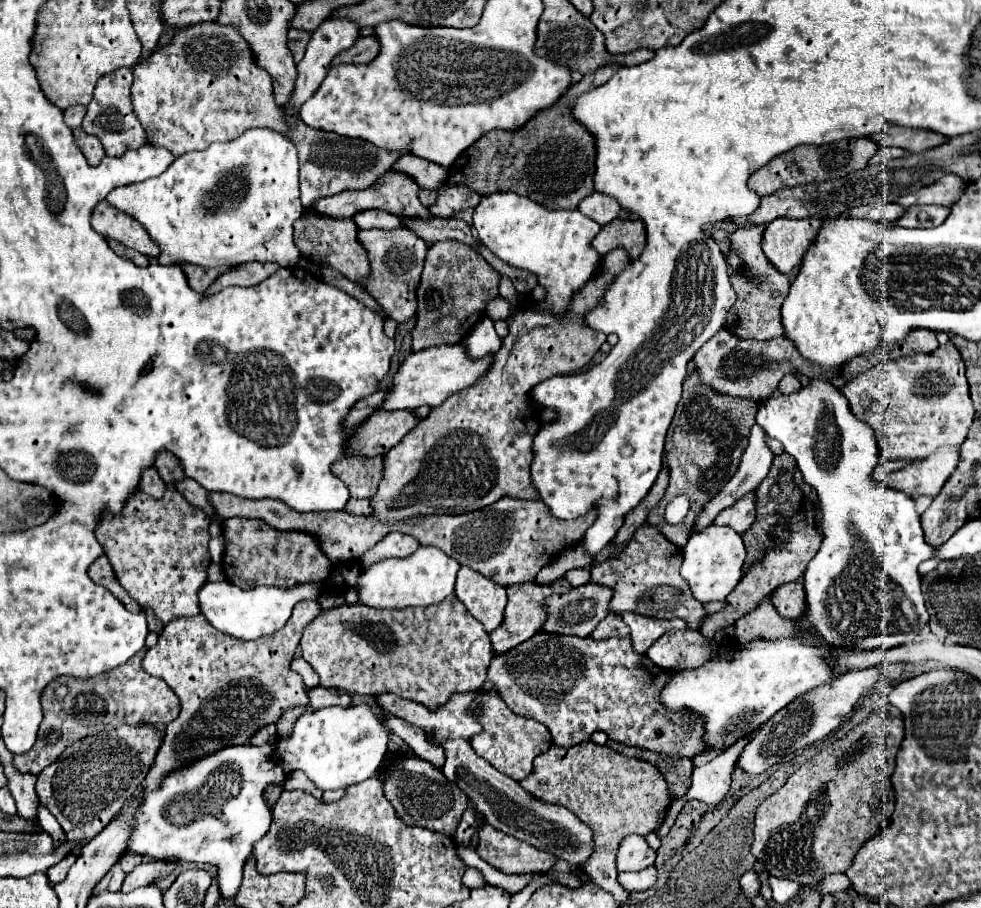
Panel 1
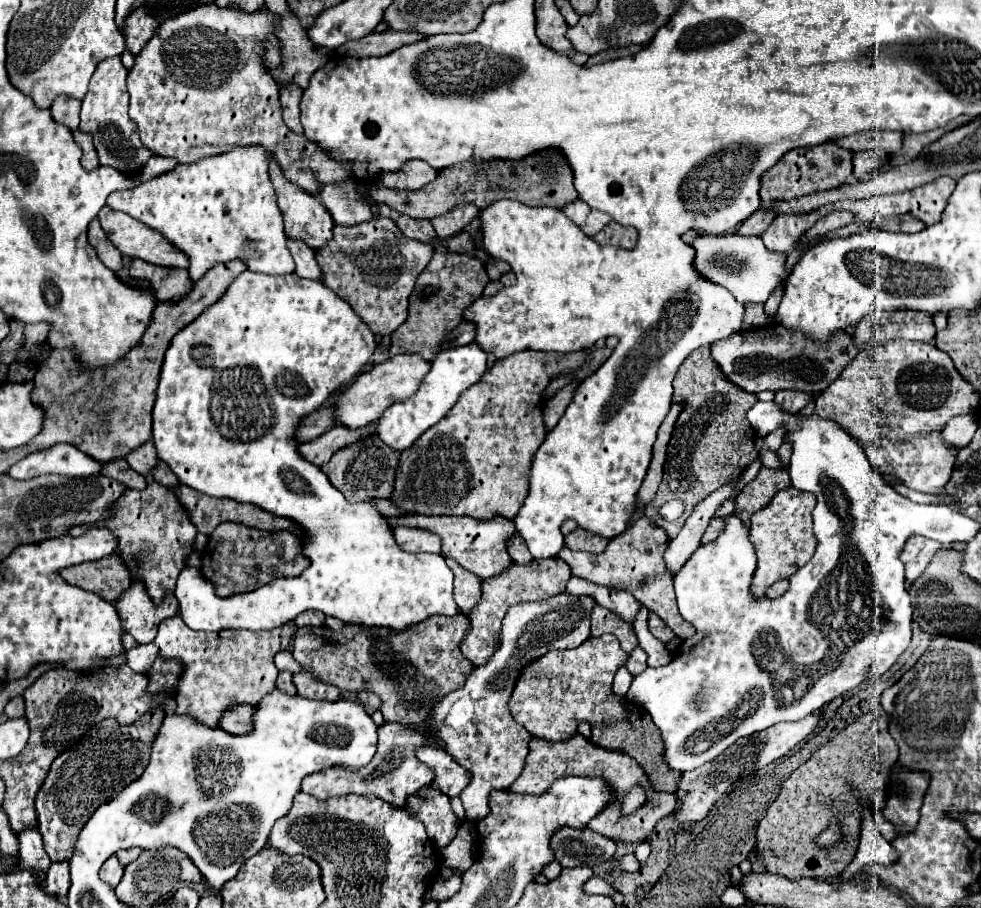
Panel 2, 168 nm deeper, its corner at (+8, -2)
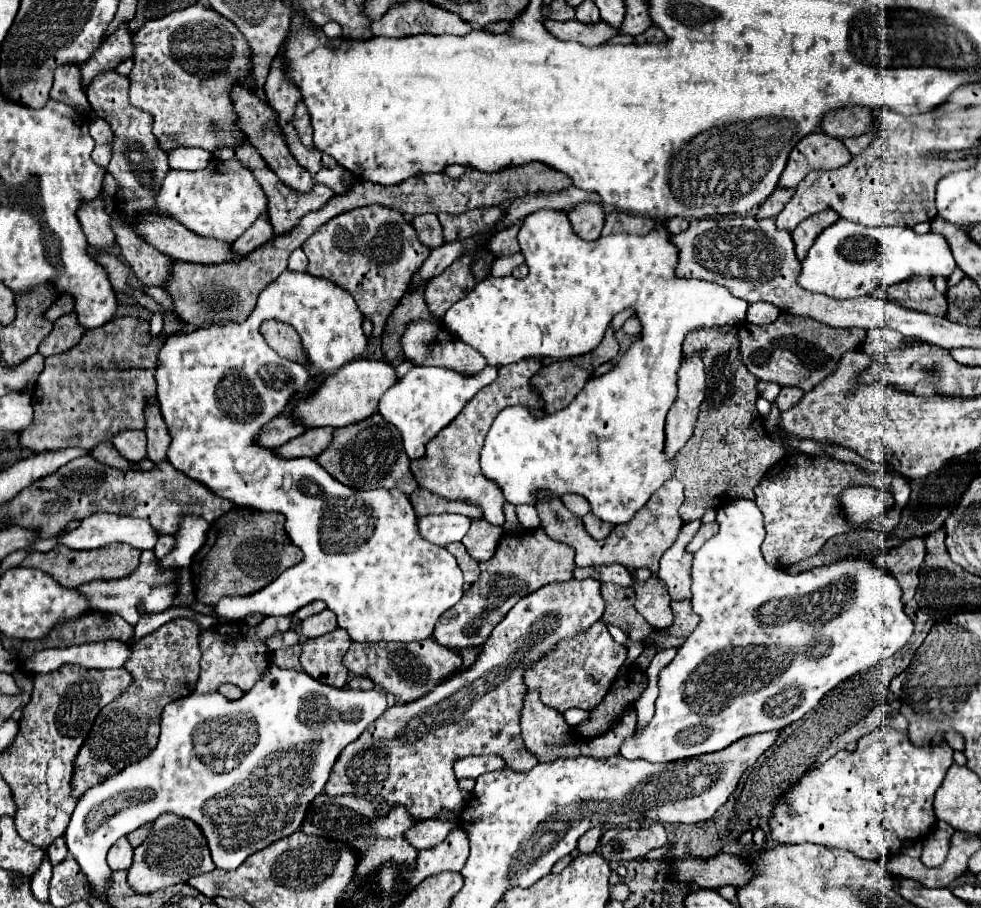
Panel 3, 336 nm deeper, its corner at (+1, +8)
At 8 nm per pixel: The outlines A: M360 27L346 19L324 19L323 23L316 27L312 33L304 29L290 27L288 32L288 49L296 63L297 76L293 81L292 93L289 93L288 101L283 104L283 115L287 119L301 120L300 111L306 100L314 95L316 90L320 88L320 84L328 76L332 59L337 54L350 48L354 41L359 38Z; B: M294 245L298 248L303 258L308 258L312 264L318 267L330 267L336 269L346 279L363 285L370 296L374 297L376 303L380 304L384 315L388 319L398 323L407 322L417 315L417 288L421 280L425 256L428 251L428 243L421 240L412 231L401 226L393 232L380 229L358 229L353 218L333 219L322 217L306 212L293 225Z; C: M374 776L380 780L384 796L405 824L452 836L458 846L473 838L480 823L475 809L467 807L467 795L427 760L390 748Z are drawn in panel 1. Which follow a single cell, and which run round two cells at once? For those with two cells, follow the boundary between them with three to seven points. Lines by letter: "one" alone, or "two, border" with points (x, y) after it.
A: two, border (311, 33), (304, 53), (296, 65)
B: two, border (359, 229), (356, 237), (367, 252), (370, 262), (370, 273), (362, 282), (363, 284)
C: two, border (467, 807), (459, 821), (452, 835)

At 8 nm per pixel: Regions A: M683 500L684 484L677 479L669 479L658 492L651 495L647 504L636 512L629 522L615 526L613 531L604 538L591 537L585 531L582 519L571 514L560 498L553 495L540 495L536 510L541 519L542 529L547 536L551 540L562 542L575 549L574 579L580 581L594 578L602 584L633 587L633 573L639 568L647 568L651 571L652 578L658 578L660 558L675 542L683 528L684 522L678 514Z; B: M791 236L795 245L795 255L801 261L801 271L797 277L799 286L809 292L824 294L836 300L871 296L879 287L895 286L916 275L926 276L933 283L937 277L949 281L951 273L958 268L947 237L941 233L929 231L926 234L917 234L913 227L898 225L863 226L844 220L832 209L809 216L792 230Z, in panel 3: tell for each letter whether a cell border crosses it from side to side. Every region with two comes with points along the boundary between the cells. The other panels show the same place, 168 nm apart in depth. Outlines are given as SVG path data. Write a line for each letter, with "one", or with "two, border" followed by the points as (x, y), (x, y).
A: two, border (576, 567), (618, 563), (632, 574)
B: two, border (840, 219), (831, 223), (814, 240), (801, 261)

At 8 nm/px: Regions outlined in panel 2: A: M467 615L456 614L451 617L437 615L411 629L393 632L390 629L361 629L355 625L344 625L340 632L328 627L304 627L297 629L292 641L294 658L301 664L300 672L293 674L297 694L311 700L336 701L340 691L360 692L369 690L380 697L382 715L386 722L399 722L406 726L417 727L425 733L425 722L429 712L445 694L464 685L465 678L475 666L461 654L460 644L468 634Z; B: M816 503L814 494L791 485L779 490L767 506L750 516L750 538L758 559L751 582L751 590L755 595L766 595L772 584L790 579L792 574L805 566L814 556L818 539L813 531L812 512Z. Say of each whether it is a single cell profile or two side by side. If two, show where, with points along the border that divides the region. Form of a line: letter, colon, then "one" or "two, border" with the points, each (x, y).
A: two, border (301, 668), (306, 668), (322, 681), (335, 685), (340, 690)
B: one

